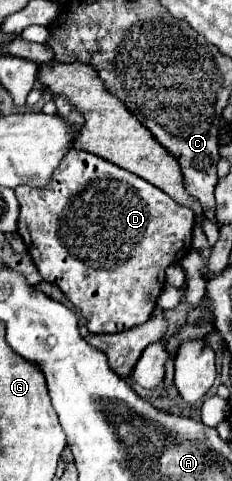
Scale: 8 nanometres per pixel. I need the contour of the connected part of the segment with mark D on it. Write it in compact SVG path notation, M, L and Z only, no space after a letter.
M68 151L48 187L16 187L16 199L20 203L18 233L28 247L28 255L36 263L42 279L58 285L82 311L86 327L92 333L118 333L146 323L164 289L164 269L180 263L192 247L192 209L178 205L142 177L92 153Z

